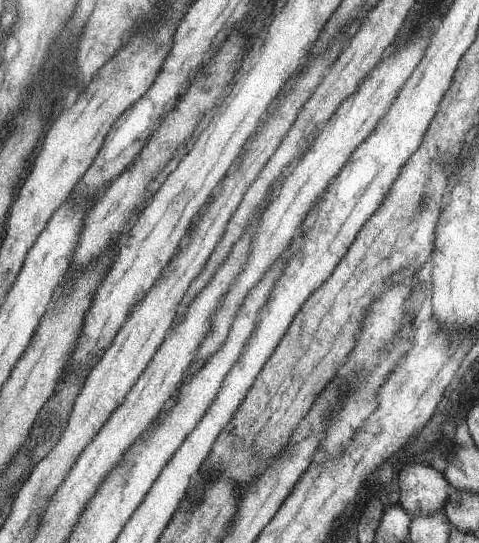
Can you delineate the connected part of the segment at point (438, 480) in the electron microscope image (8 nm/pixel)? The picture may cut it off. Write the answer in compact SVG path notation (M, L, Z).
M410 464L405 466L398 476L398 504L412 517L433 515L442 511L453 493L445 476L430 464Z

